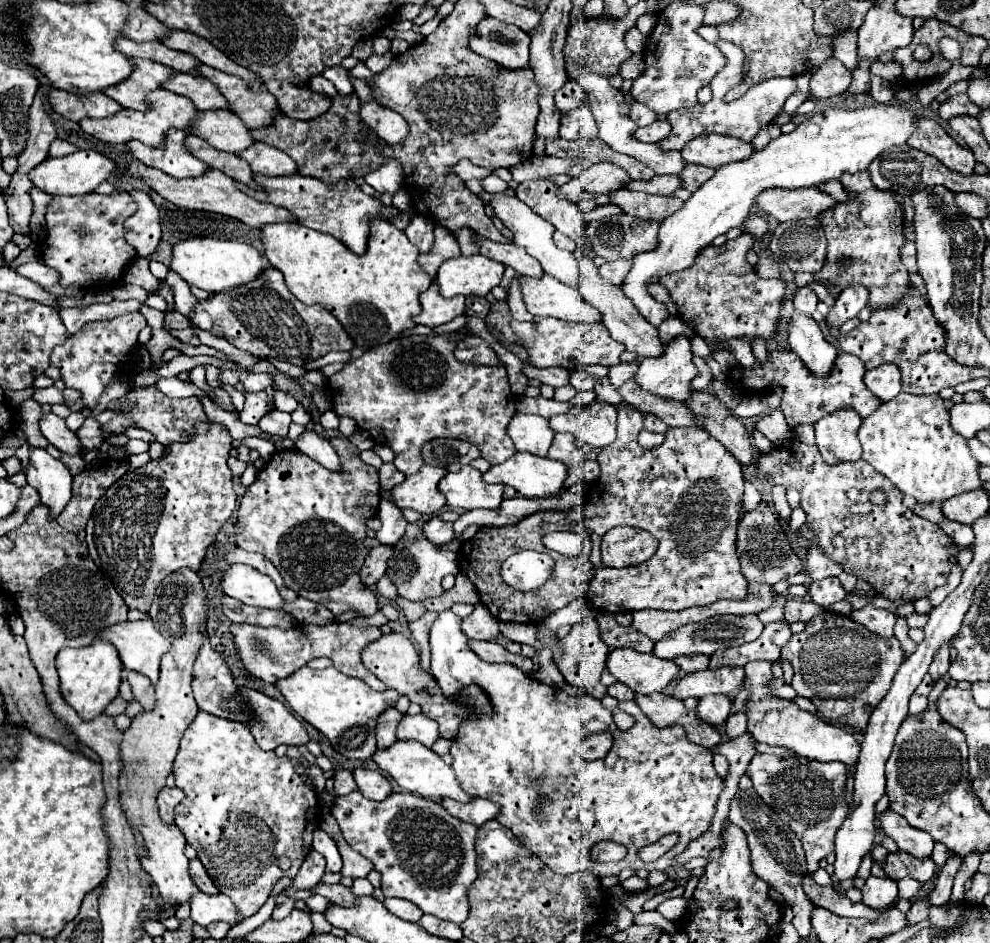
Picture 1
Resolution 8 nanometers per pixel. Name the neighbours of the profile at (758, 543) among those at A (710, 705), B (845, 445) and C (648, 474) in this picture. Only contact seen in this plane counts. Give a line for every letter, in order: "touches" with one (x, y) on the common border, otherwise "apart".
A: apart
B: apart
C: touches (736, 551)

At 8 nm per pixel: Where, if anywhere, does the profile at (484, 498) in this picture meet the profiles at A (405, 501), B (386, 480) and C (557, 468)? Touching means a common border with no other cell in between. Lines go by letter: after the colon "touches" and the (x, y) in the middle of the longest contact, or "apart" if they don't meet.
A: touches (442, 492)
B: apart
C: touches (489, 482)

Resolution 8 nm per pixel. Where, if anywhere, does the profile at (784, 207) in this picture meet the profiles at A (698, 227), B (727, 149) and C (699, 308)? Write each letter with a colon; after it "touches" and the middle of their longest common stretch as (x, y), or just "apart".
A: touches (781, 188)
B: apart
C: apart

